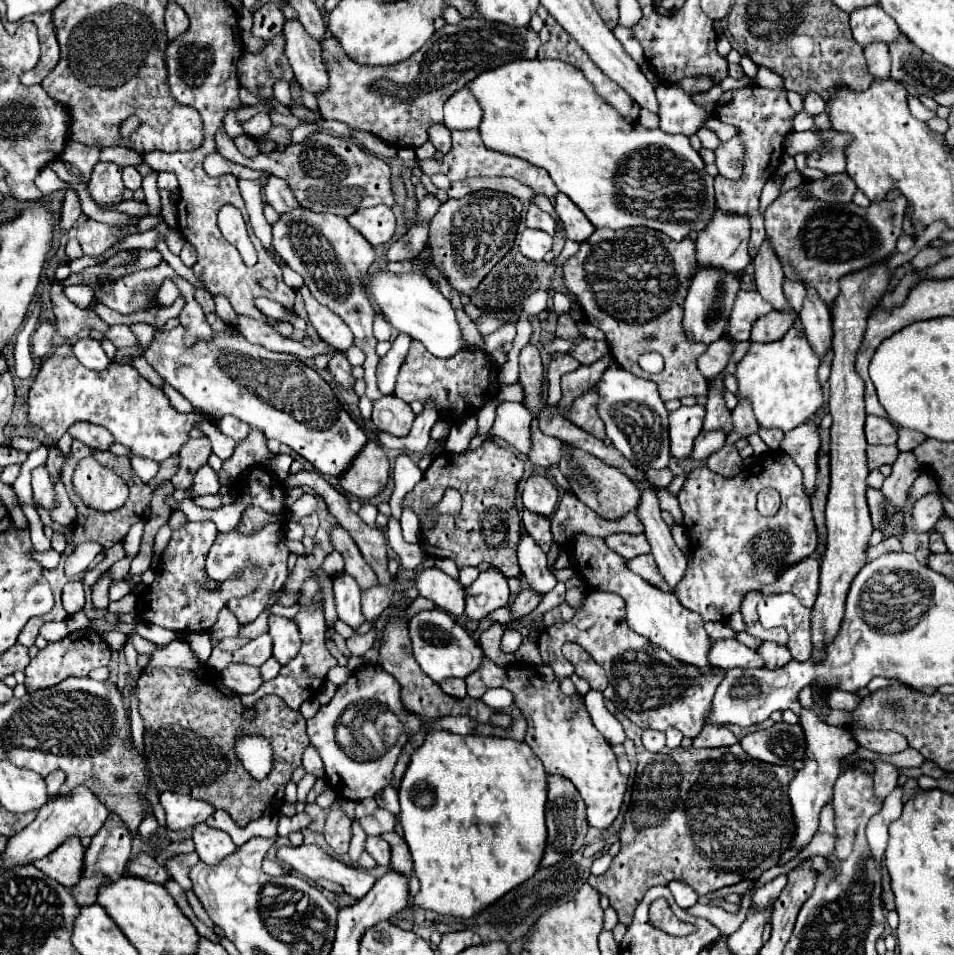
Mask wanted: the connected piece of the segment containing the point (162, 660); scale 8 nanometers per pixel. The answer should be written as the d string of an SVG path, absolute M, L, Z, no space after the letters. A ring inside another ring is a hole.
M132 635L132 639L134 639L134 647L138 649L138 653L150 657L146 669L164 669L164 667L196 669L200 665L200 661L194 657L192 649L184 641L172 641L170 645L160 647L140 635Z

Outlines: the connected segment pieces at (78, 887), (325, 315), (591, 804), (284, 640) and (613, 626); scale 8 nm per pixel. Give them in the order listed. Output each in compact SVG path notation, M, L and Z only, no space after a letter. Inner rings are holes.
M112 813L108 815L108 819L104 821L102 829L96 833L96 837L92 839L90 847L86 849L84 853L84 871L82 871L82 877L80 881L70 889L74 901L78 907L84 907L84 905L92 905L96 903L96 893L98 893L98 887L108 881L108 879L118 879L122 877L124 873L124 867L130 859L130 851L132 851L132 833L130 829L124 825L124 821L120 819L120 815Z
M302 285L298 289L298 293L302 293L302 297L304 297L306 311L308 311L308 321L314 325L320 339L334 345L340 351L350 349L354 345L354 335L352 335L350 327L338 315L328 311L328 307L324 307L316 299L312 299L306 285Z
M486 655L482 657L480 667L466 677L466 685L470 697L482 697L490 687L506 687L508 691L512 691L514 705L520 709L522 717L528 723L524 741L532 747L536 757L542 759L546 773L568 777L576 785L578 793L582 795L588 807L588 823L592 827L606 829L612 825L622 805L622 797L626 791L626 777L620 775L616 765L616 755L610 743L594 727L584 697L580 693L570 697L564 695L560 691L560 683L556 681L546 683L538 675L538 671L524 661L522 667L518 663L502 667L496 665Z
M270 615L270 629L268 635L274 641L274 649L272 649L272 657L280 663L286 665L290 659L294 659L298 655L300 649L300 635L296 631L296 625L286 619L286 617L274 617Z
M590 591L584 601L584 609L574 615L568 623L556 623L546 627L540 633L538 649L542 655L542 663L552 667L556 681L564 681L572 675L572 663L568 663L562 655L562 645L572 641L582 645L592 659L604 667L608 675L606 699L612 699L616 709L624 713L632 723L642 729L656 729L666 731L668 727L676 727L686 737L696 737L704 727L706 717L712 711L714 693L724 679L726 669L712 667L710 671L702 673L696 665L686 665L660 647L654 647L648 639L630 631L624 619L624 601L620 595L604 593L604 591ZM584 617L594 617L594 625L588 629L580 629L578 621Z

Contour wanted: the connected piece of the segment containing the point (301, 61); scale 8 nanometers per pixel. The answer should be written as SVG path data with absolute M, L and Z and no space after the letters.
M298 19L284 23L282 35L286 39L286 57L294 69L296 81L310 93L324 91L328 87L328 75L320 57L320 43L304 29Z

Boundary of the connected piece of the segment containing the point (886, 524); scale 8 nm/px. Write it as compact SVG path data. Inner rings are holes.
M866 489L866 499L868 499L868 507L870 507L874 527L880 529L884 533L884 537L898 535L900 525L902 525L902 513L898 513L898 517L896 517L894 509L886 503L882 493L876 489Z

